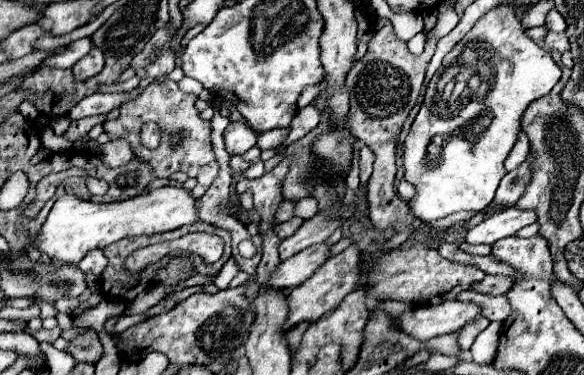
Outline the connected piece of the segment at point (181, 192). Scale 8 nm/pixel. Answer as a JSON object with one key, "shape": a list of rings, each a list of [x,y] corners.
{"shape":[[[162,187],[146,195],[138,195],[118,203],[92,203],[80,201],[76,195],[66,193],[60,195],[50,209],[46,223],[40,229],[36,239],[36,249],[40,253],[48,253],[56,261],[64,263],[78,263],[88,251],[104,249],[114,241],[124,237],[138,237],[138,235],[154,235],[178,229],[182,225],[190,225],[196,221],[196,207],[194,197],[190,191],[182,187]]]}

